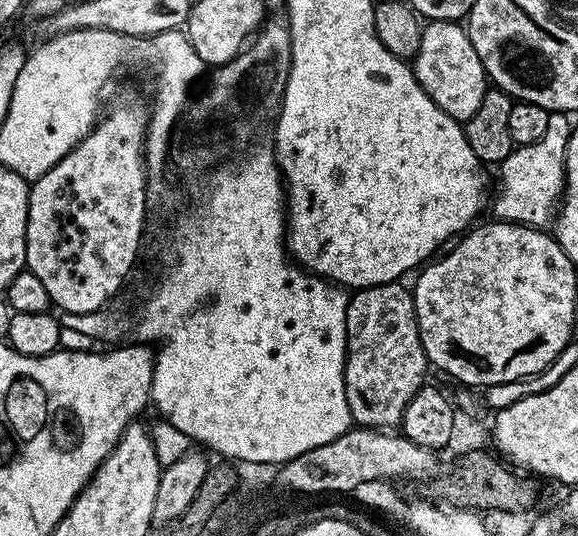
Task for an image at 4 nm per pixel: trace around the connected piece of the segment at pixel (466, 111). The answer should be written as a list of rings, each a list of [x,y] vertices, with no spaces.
[[[450,19],[425,22],[421,30],[420,48],[410,66],[422,89],[450,118],[467,121],[481,104],[486,90],[484,66],[467,30],[459,22]]]

